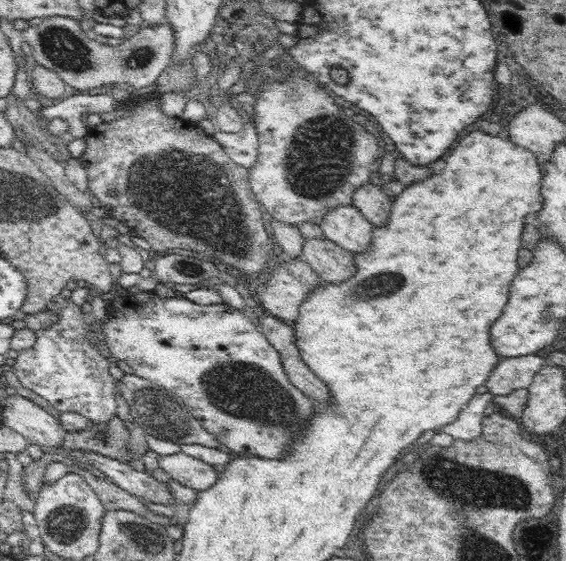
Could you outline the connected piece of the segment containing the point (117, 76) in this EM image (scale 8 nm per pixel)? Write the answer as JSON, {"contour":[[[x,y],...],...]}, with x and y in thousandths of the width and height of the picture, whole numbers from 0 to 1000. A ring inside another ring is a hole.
{"contour":[[[124,29],[80,30],[71,43],[37,55],[37,64],[55,84],[67,116],[99,128],[136,166],[175,159],[186,150],[226,150],[237,162],[269,152],[300,119],[302,96],[307,94],[307,53],[300,43],[256,48],[203,86],[152,61],[143,43]]]}

